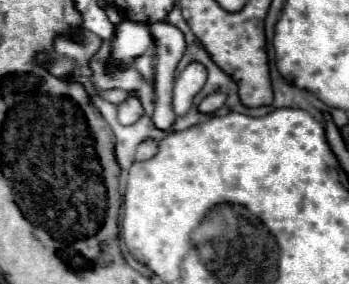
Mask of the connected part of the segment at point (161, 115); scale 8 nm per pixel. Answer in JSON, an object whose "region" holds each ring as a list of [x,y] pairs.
{"region":[[[153,23],[149,25],[153,47],[155,47],[155,113],[153,121],[159,129],[171,127],[175,113],[173,113],[173,81],[177,63],[185,51],[185,39],[177,27],[169,23]]]}

